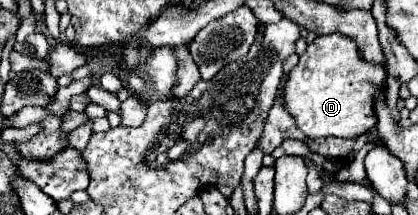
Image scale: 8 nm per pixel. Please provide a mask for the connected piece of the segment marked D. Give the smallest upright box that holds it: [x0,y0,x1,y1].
[282,33,386,139]

